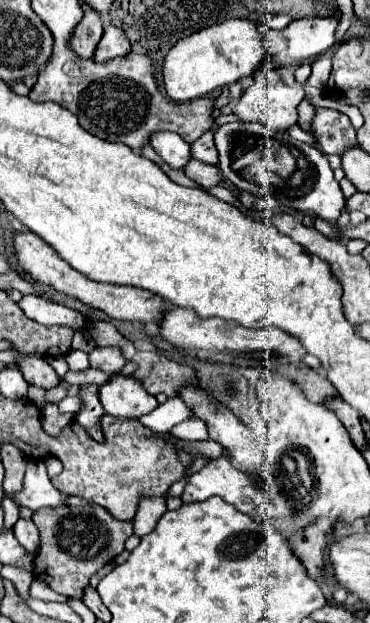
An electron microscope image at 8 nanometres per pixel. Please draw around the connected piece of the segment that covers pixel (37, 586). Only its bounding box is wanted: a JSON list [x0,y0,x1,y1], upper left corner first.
[29,579,69,601]

